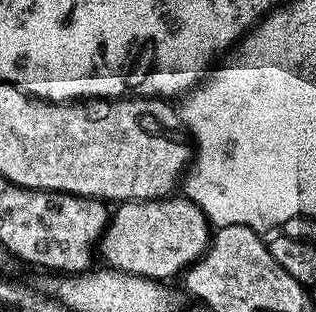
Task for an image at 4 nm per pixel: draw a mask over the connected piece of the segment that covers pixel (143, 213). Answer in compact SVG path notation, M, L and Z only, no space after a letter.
M172 195L160 201L123 201L113 210L106 230L102 233L102 240L96 249L103 257L105 264L111 269L118 269L122 273L131 273L141 277L151 277L154 281L165 282L166 277L185 274L186 270L206 254L210 248L212 226L202 213L202 208L182 195Z

